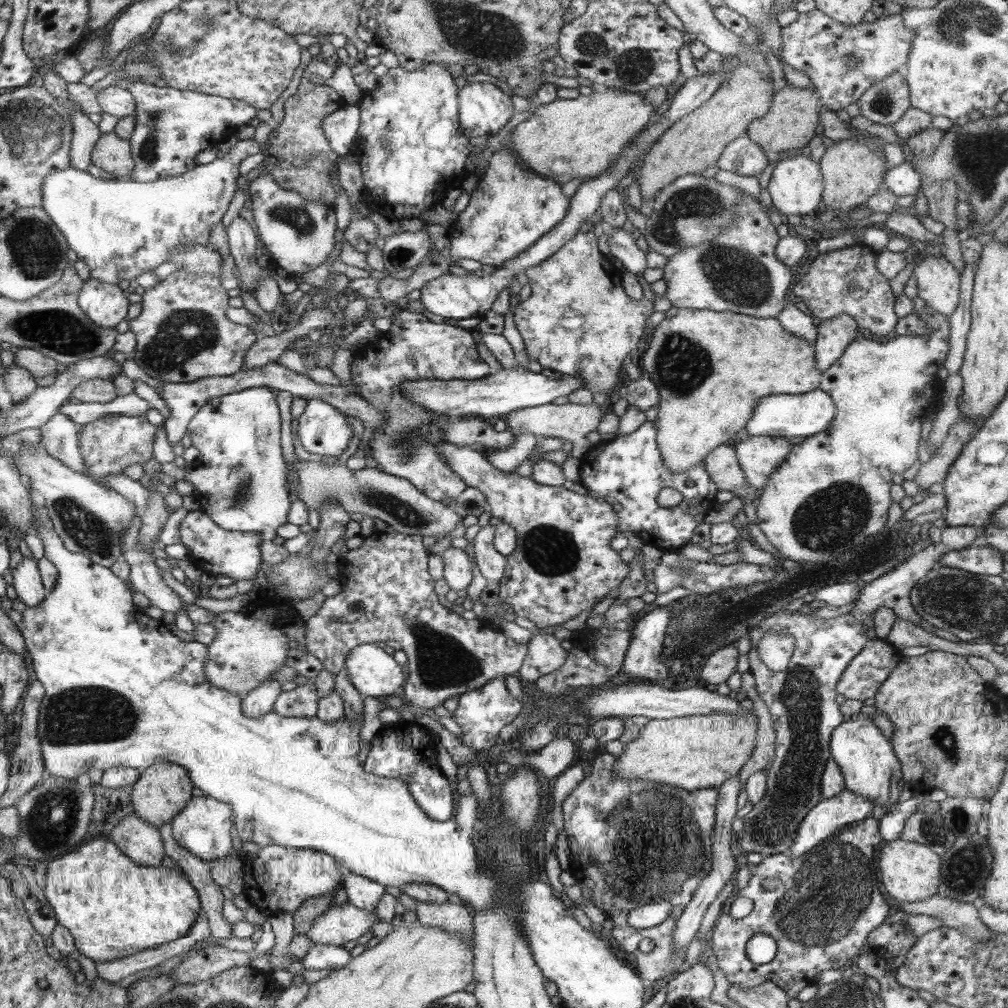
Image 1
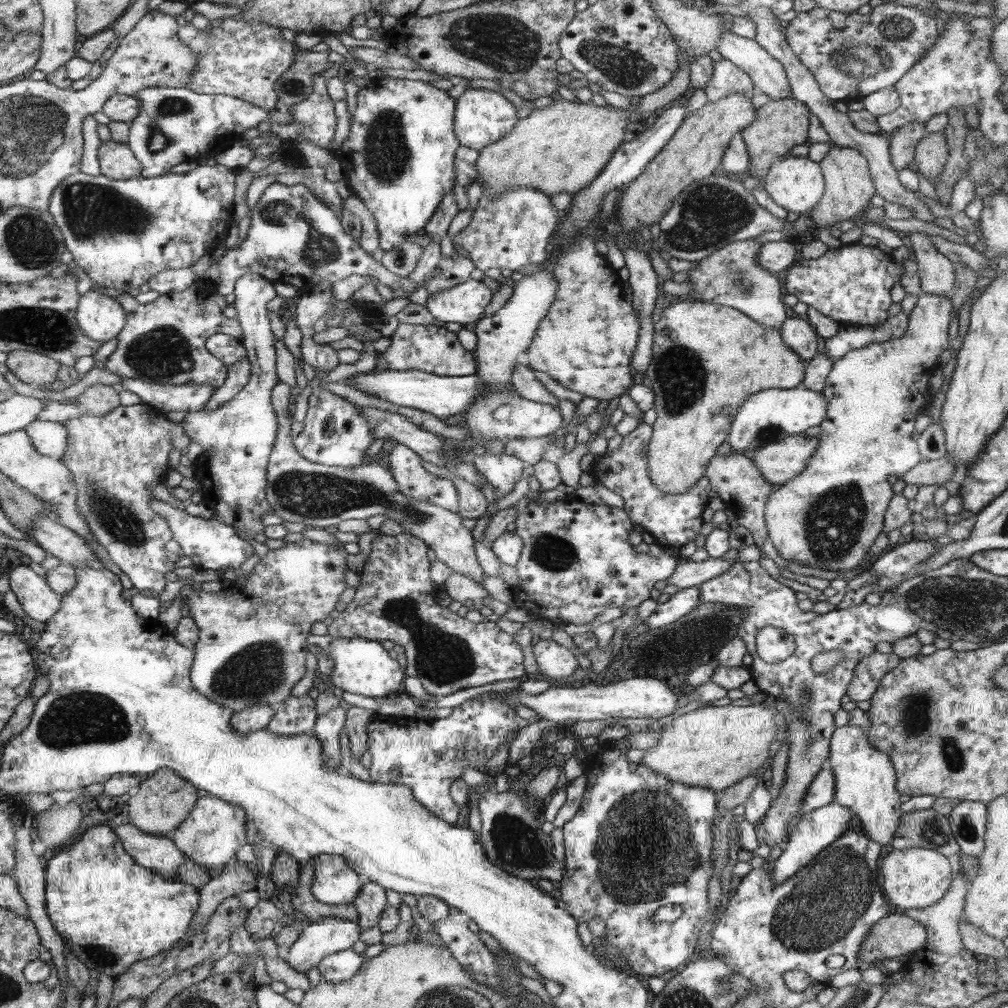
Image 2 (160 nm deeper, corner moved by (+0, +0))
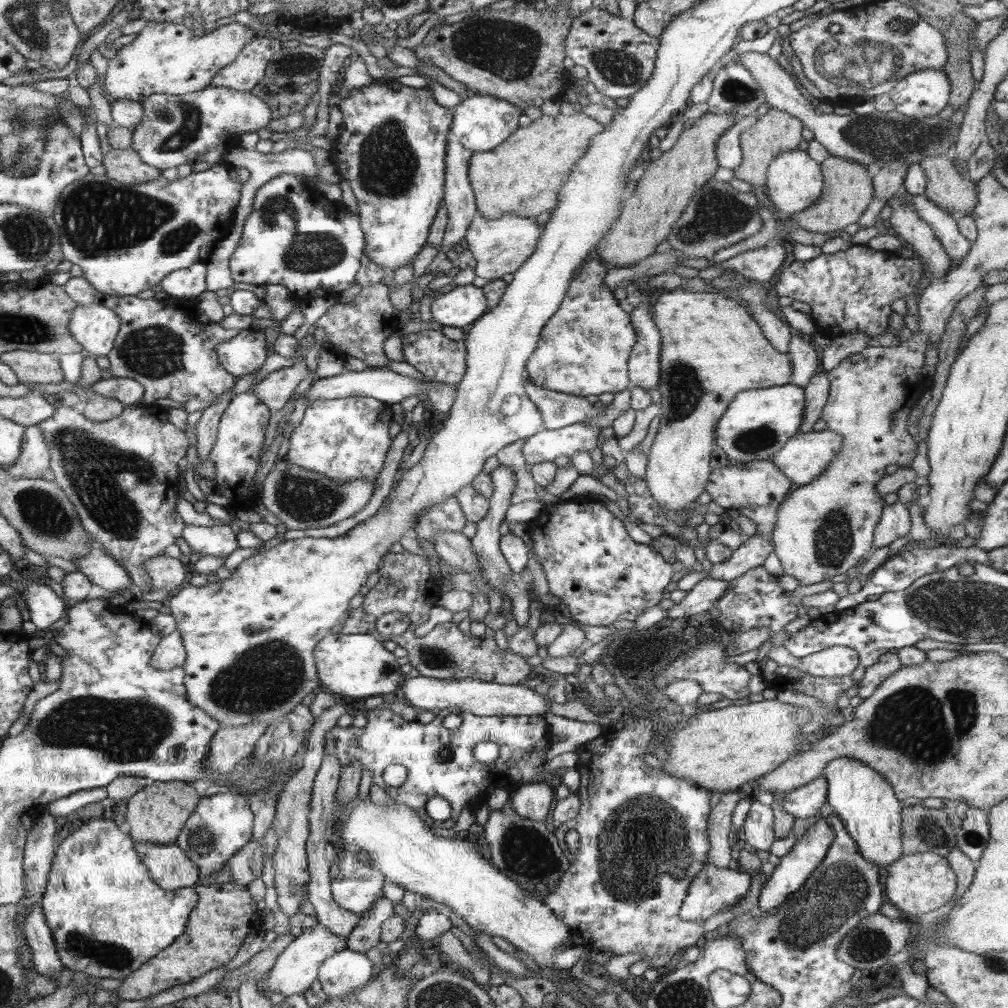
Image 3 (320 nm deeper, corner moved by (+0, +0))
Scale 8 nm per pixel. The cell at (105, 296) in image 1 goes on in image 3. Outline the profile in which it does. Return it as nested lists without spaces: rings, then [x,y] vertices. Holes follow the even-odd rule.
[[[104,304],[77,306],[69,322],[70,334],[94,357],[107,356],[116,345],[121,317]]]

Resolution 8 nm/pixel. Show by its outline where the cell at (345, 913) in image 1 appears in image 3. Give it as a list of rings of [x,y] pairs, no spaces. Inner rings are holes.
[[[318,924],[313,928],[306,928],[303,932],[296,933],[295,940],[278,956],[276,964],[267,973],[268,980],[261,981],[261,991],[266,996],[270,993],[281,993],[284,997],[304,995],[320,974],[321,965],[334,954],[346,949],[348,949],[347,940],[334,935],[324,926]]]

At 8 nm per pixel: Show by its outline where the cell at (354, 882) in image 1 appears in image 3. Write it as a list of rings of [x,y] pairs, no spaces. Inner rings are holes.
[[[384,896],[379,898],[370,912],[359,915],[358,925],[348,935],[348,949],[366,955],[368,949],[375,948],[380,942],[382,924],[394,914],[392,901]]]

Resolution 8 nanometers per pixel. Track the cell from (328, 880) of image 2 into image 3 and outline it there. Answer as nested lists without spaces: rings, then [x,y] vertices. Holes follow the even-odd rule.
[[[345,850],[342,854],[334,855],[334,858],[329,872],[334,900],[341,908],[356,913],[358,916],[370,912],[370,909],[374,908],[375,902],[379,898],[383,898],[382,888],[384,888],[387,878],[352,851]]]

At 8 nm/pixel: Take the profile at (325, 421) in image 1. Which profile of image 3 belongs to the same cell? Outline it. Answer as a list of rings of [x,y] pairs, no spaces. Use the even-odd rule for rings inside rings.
[[[369,396],[315,400],[307,405],[300,425],[290,434],[290,450],[285,458],[340,484],[356,479],[376,481],[392,442],[388,434],[390,422],[392,410],[388,403]]]

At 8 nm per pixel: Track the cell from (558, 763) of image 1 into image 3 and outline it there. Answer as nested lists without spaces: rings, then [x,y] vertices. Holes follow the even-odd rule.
[[[535,782],[512,790],[509,800],[512,810],[522,818],[546,822],[554,802],[554,792],[549,784]]]

